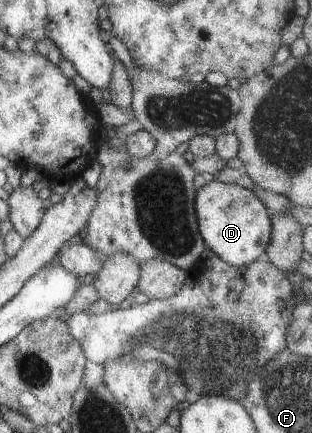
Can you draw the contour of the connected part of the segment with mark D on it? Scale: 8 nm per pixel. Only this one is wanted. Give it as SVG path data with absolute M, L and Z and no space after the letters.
M214 179L197 189L195 206L203 241L222 261L236 267L247 266L267 251L273 214L251 189Z

